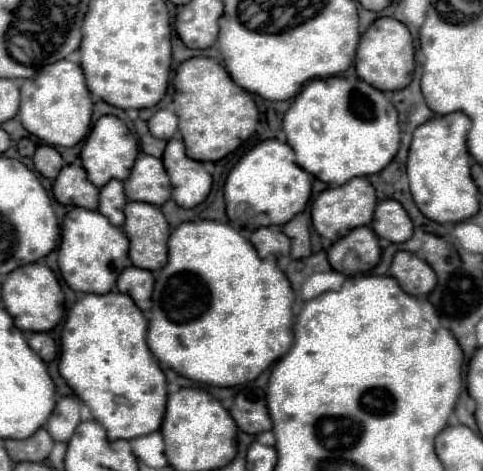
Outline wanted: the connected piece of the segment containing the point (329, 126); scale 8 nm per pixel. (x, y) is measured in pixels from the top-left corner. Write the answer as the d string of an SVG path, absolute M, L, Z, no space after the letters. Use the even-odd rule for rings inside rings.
M330 76L330 78L322 78L322 80L318 78L314 82L308 82L302 88L302 92L296 96L290 110L286 112L282 120L282 130L288 138L288 144L296 152L298 166L302 166L318 180L334 186L342 186L354 176L378 174L392 162L392 158L400 148L400 126L398 126L398 112L394 104L388 100L388 96L384 96L384 92L366 84L360 78L348 80L340 76ZM354 90L360 90L366 100L366 108L362 112L354 110Z

